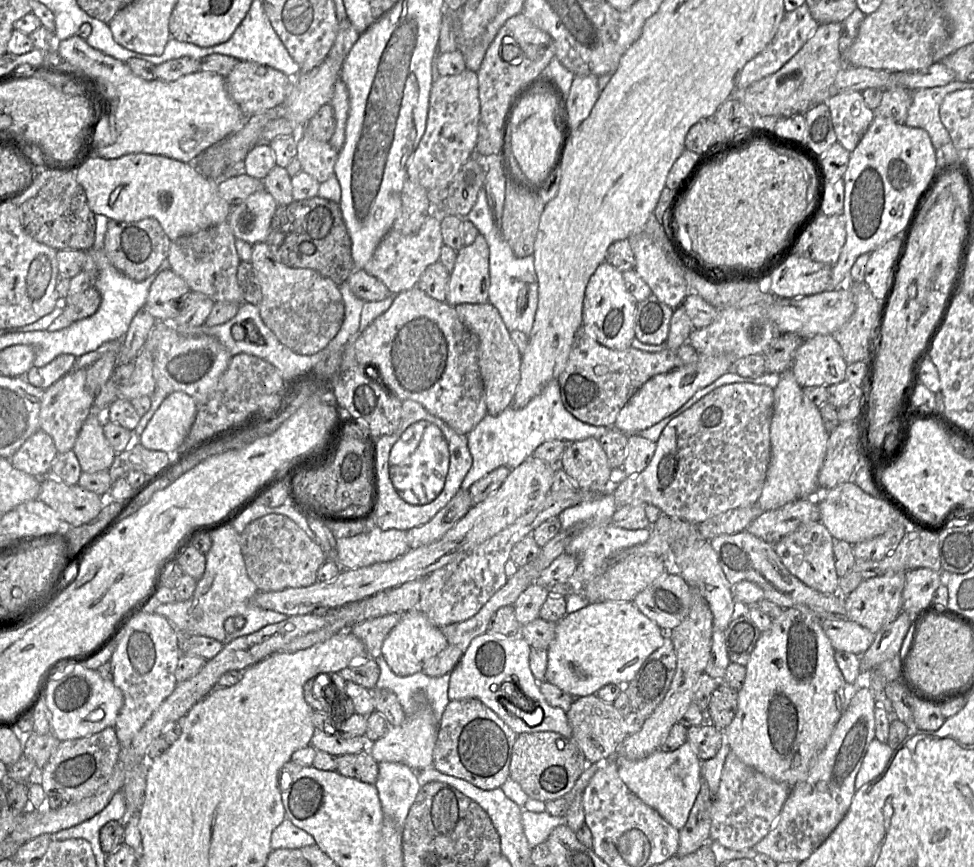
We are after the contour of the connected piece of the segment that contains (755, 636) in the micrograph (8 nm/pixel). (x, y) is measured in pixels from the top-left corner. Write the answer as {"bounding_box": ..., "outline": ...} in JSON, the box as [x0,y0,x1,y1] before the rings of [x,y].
{"bounding_box":[724,614,761,666],"outline":[[[749,614],[740,615],[731,621],[724,633],[730,662],[746,666],[761,635],[758,627]]]}

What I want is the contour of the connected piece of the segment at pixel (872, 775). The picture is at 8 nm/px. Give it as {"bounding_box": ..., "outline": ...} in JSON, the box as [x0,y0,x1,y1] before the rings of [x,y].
{"bounding_box":[855,738,893,790],"outline":[[[874,738],[869,744],[855,780],[855,790],[875,779],[882,773],[893,754],[893,748]]]}

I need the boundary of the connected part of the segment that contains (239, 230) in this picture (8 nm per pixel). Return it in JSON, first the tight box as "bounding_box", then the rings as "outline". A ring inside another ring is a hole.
{"bounding_box":[227,189,278,245],"outline":[[[266,189],[251,194],[236,206],[231,206],[227,221],[235,238],[252,245],[266,242],[277,207],[278,203]]]}

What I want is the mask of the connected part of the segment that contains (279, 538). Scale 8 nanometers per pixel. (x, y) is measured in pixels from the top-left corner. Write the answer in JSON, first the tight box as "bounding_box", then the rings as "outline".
{"bounding_box":[239,514,327,592],"outline":[[[269,514],[249,523],[239,534],[239,545],[247,574],[258,591],[262,592],[311,586],[317,582],[317,571],[327,560],[327,555],[318,543],[312,541],[290,518],[280,514]]]}

